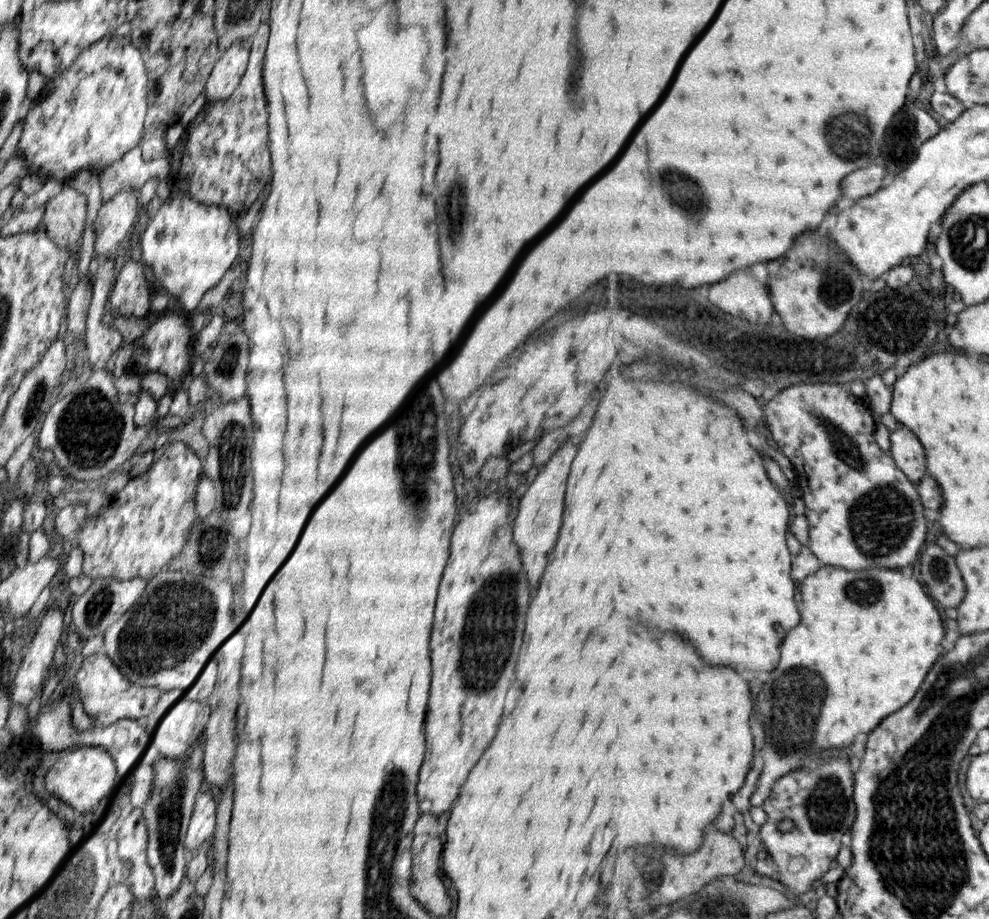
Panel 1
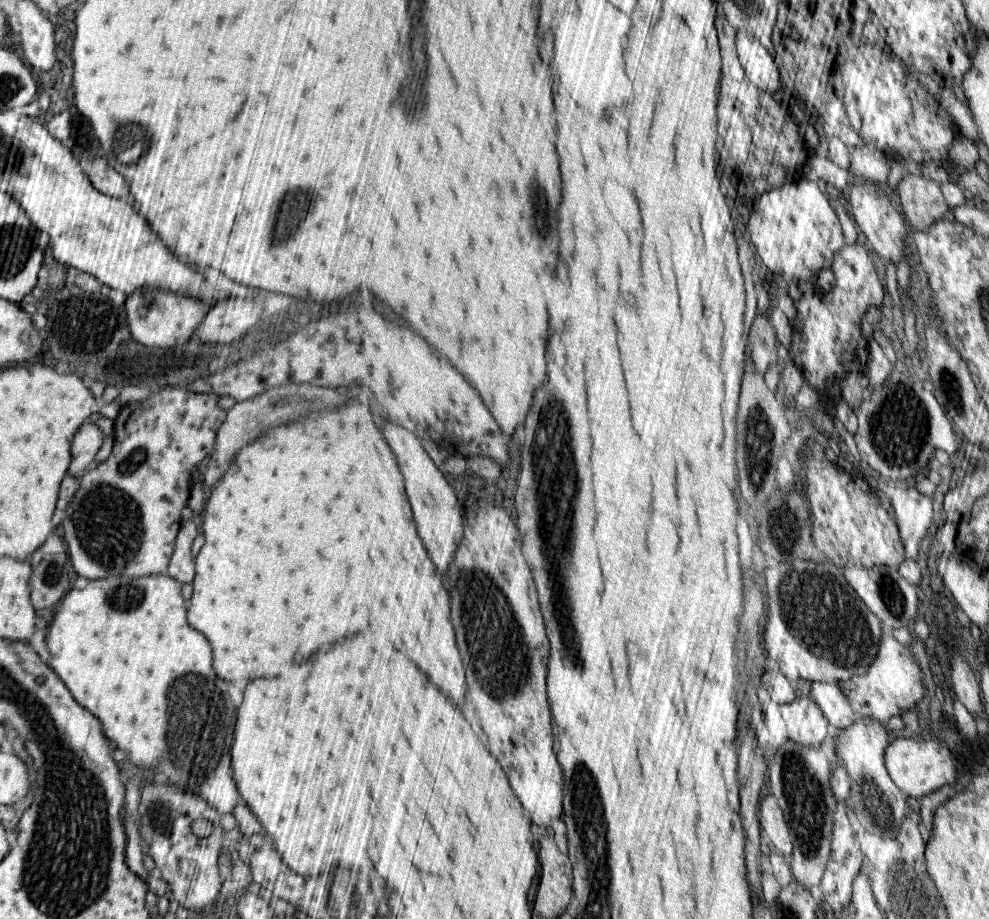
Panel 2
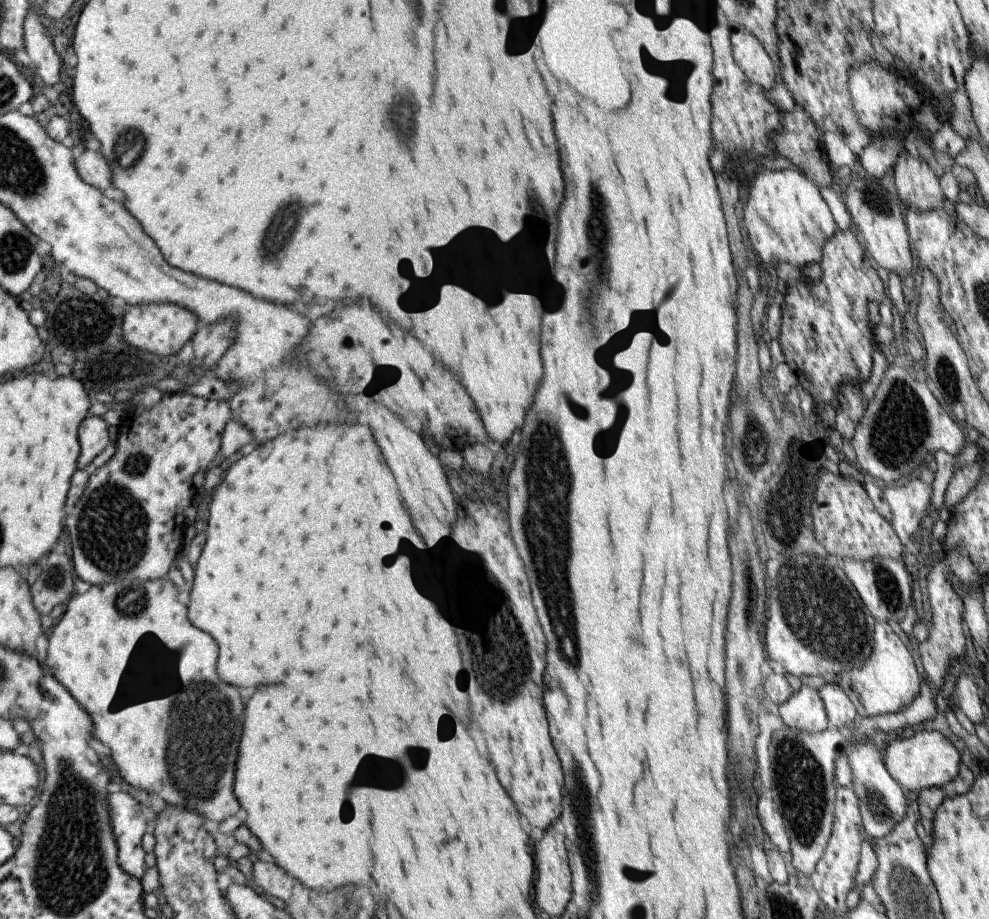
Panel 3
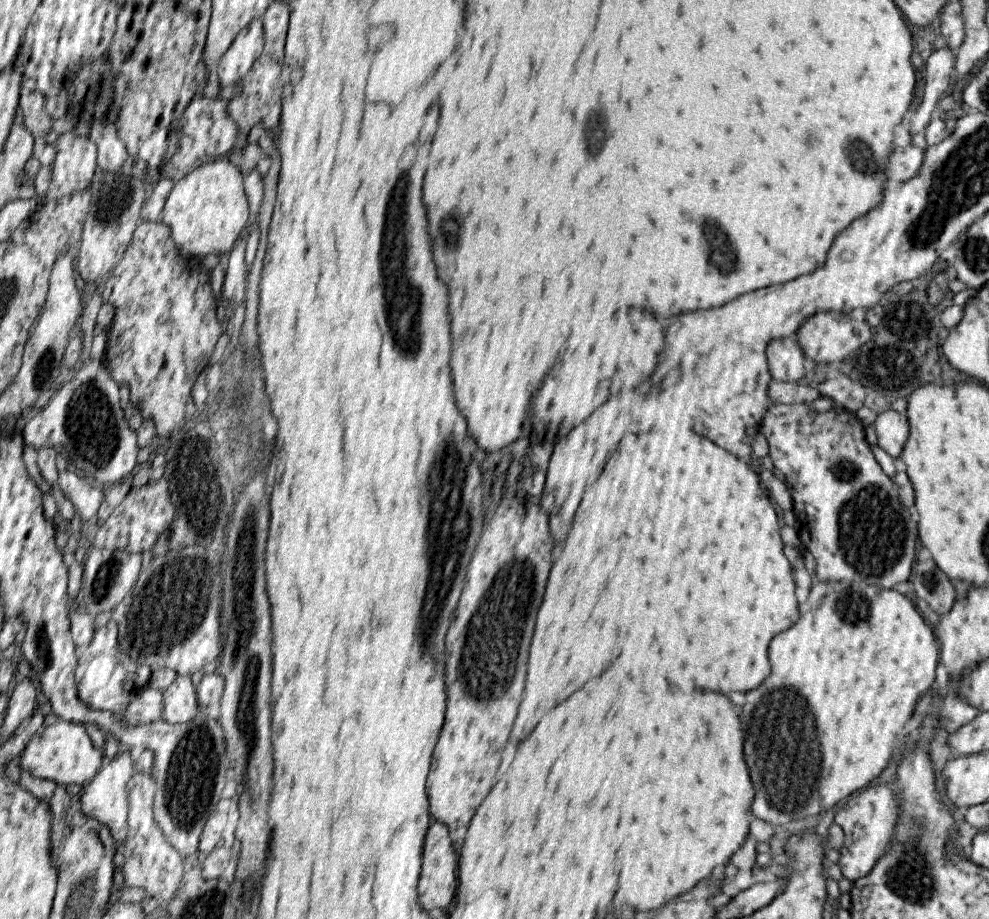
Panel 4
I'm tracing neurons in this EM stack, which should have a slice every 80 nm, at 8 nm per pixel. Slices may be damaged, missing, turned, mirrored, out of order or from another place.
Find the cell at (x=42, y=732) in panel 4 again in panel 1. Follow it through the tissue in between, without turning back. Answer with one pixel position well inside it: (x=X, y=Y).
(x=79, y=779)

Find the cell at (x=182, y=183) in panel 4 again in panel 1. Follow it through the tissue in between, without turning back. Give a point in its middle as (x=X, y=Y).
(x=187, y=247)

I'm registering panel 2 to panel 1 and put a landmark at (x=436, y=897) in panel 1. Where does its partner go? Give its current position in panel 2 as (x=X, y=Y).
(x=548, y=900)

